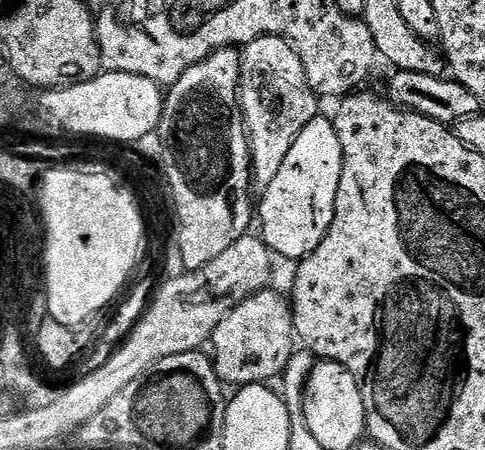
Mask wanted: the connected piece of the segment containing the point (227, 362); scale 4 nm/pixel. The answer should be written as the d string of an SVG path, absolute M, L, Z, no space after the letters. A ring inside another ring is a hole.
M266 287L236 305L212 335L211 360L217 369L217 376L226 386L240 387L272 382L272 377L280 378L284 374L293 357L293 310L286 298L284 301L271 290L272 288Z

